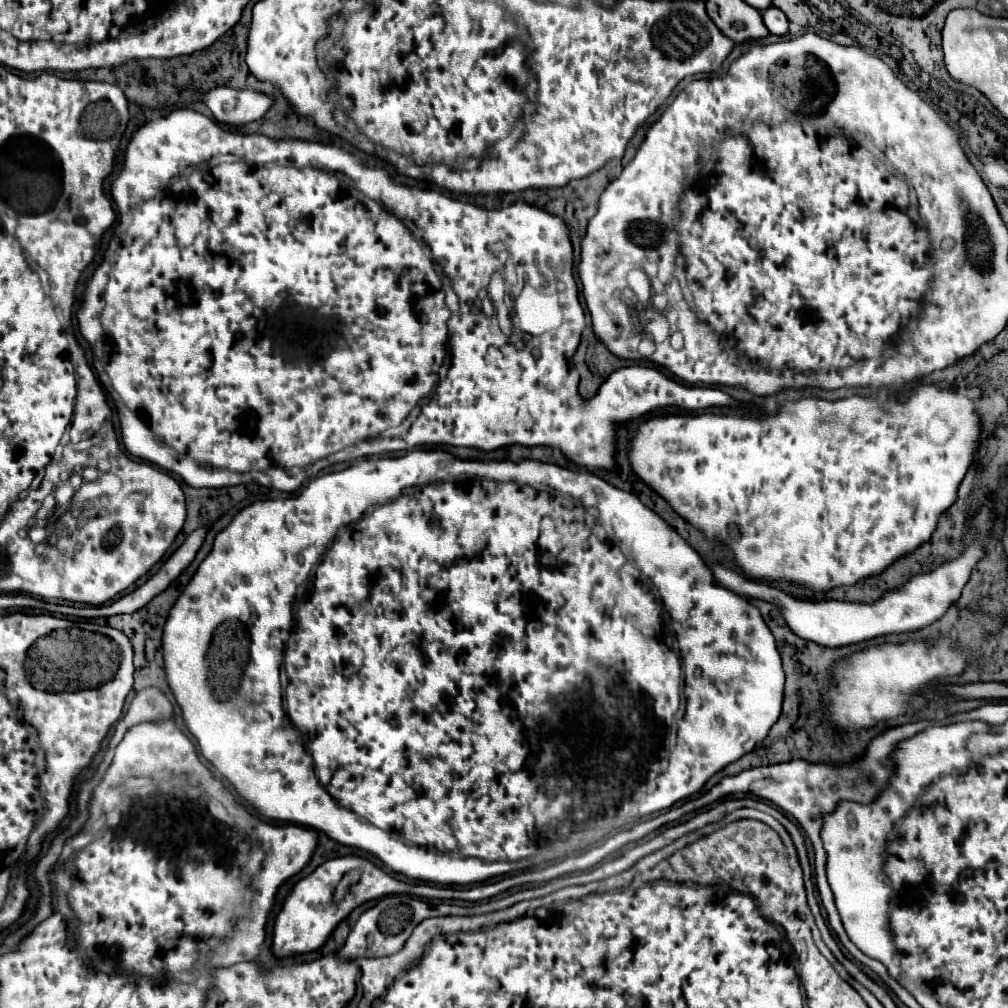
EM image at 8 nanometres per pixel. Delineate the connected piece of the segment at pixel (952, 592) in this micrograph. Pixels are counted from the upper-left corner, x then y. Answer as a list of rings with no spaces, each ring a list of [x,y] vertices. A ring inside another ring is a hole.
[[[981,510],[975,514],[973,522],[973,540],[967,544],[965,552],[961,558],[951,560],[941,564],[939,568],[935,568],[933,572],[927,574],[915,574],[907,584],[901,586],[901,590],[891,590],[887,592],[881,600],[873,602],[873,604],[853,604],[853,602],[837,602],[837,600],[825,600],[825,602],[809,602],[809,600],[797,600],[791,598],[789,594],[775,590],[763,582],[755,582],[755,580],[747,580],[743,574],[737,574],[733,570],[727,570],[719,564],[711,566],[711,570],[715,572],[715,578],[721,586],[729,588],[731,592],[745,596],[745,598],[757,598],[757,600],[765,600],[769,604],[773,604],[775,608],[781,610],[787,626],[793,630],[793,634],[797,634],[803,640],[821,644],[821,646],[845,646],[845,644],[855,644],[855,642],[863,642],[863,640],[871,640],[883,634],[893,634],[893,632],[913,632],[913,630],[921,630],[925,626],[929,626],[931,622],[939,620],[949,606],[953,606],[959,596],[961,590],[973,570],[973,566],[983,558],[983,540],[987,538],[989,530],[991,530],[991,510]]]

